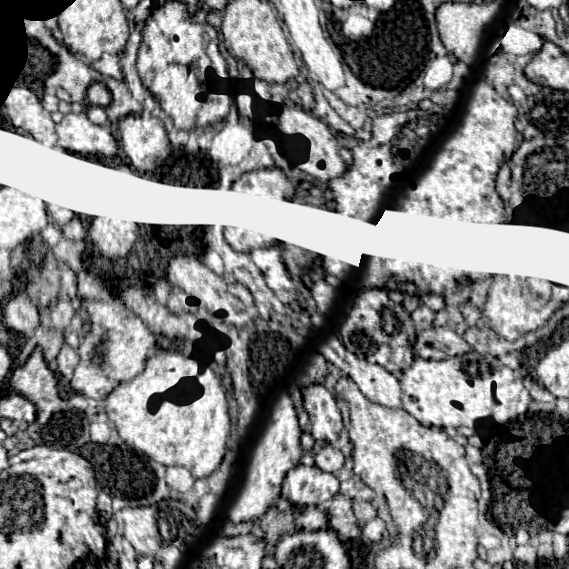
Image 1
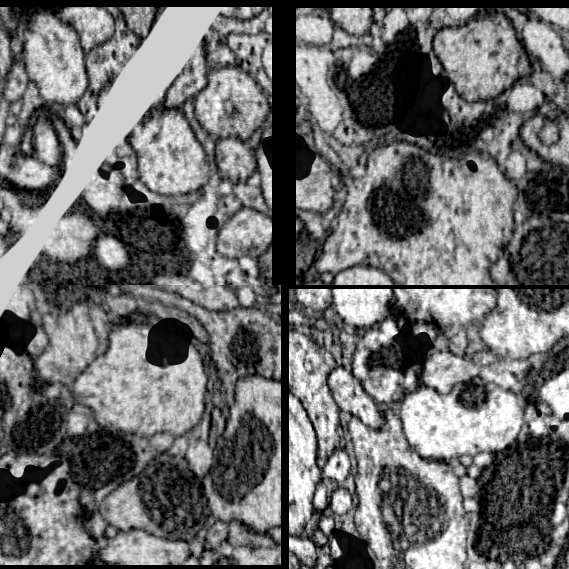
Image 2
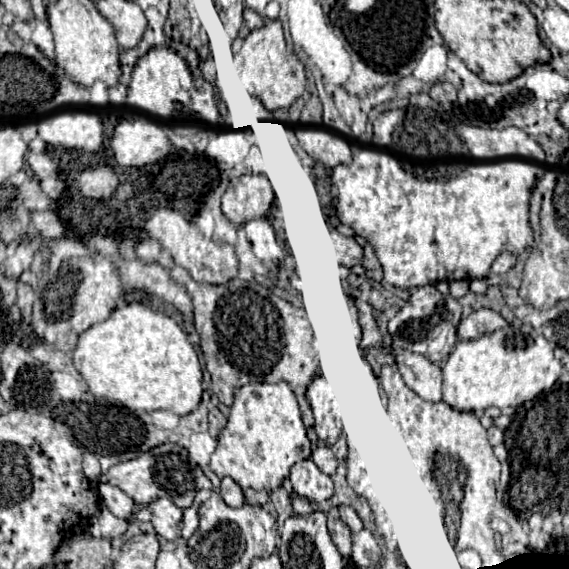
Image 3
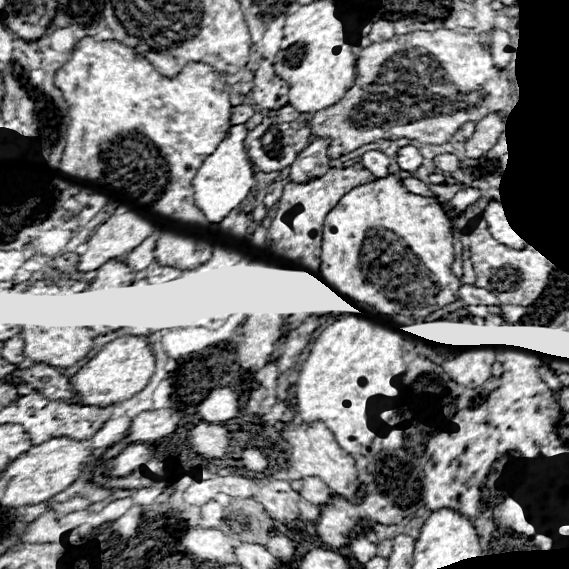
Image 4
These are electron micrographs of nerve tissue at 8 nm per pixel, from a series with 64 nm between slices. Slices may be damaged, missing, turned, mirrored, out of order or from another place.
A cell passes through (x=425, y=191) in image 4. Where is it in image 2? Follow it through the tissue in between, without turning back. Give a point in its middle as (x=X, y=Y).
(x=320, y=503)

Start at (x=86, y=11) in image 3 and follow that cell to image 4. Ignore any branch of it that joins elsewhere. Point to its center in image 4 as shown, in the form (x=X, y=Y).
(x=45, y=469)

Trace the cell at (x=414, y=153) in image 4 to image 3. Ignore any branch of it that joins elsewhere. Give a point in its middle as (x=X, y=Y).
(x=325, y=459)

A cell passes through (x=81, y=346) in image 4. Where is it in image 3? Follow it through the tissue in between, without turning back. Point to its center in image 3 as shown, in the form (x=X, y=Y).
(x=261, y=67)

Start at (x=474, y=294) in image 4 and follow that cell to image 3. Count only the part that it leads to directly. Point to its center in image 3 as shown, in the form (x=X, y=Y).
(x=231, y=495)

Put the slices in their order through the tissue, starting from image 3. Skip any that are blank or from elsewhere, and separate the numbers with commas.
3, 1, 2, 4

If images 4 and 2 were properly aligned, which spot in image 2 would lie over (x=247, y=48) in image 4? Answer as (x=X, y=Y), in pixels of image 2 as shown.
(x=499, y=352)

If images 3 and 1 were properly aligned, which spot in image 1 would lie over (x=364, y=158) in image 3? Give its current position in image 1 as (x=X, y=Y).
(x=365, y=175)

